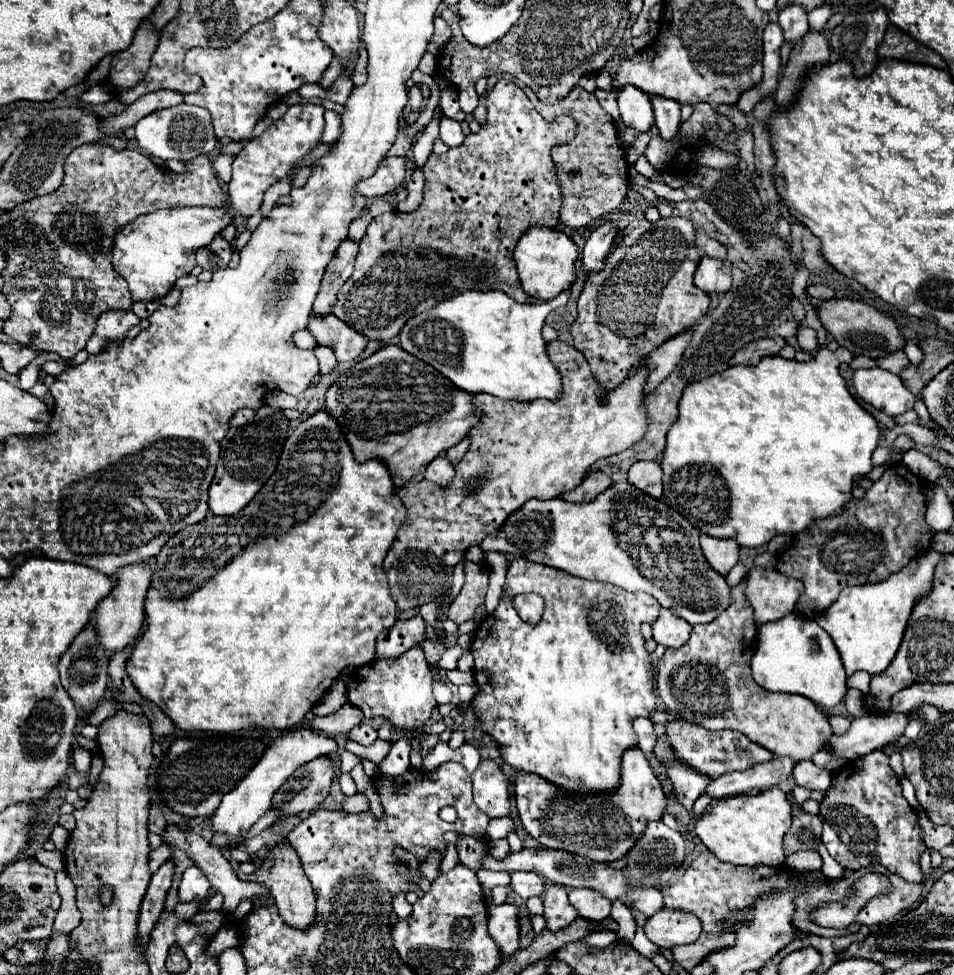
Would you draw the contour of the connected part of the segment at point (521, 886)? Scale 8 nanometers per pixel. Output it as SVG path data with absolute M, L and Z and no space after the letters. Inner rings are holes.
M512 873L510 887L522 899L528 899L534 895L540 897L544 893L544 879L540 879L540 875L536 873Z

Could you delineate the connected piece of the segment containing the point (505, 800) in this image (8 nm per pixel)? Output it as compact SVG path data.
M482 759L472 775L474 803L490 819L506 817L510 813L508 779L492 759Z

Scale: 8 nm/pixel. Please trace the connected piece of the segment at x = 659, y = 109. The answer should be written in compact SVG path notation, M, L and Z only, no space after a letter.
M652 95L652 107L654 107L654 117L656 117L656 127L660 129L660 137L666 141L674 139L674 135L682 123L680 103L676 99Z

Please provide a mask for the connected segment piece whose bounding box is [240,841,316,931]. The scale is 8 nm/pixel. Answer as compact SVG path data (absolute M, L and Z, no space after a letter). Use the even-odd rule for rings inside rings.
M280 841L270 851L268 859L264 859L262 869L256 869L256 873L250 875L250 877L242 877L240 875L240 879L252 879L252 881L268 885L268 889L272 891L272 897L276 901L280 917L292 929L306 931L310 925L314 925L314 919L316 919L316 897L314 897L314 891L312 891L312 885L310 885L308 877L304 875L302 867L300 867L300 859L298 859L296 851L292 851L292 847L288 847L286 841Z

